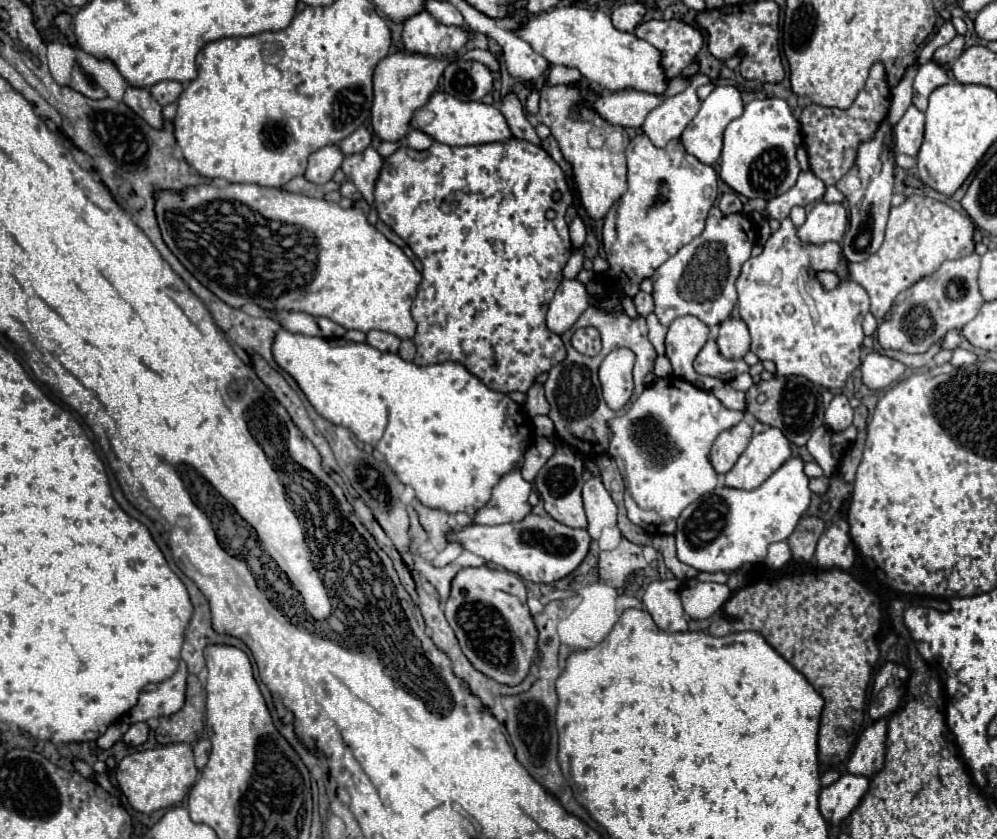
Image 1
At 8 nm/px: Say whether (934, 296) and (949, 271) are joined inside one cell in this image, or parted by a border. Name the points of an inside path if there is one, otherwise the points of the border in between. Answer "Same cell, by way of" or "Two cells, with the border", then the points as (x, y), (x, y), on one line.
Same cell, by way of (938, 284)

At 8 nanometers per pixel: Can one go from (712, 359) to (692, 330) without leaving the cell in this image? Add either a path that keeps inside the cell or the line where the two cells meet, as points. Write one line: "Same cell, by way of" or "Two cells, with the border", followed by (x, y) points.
Two cells, with the border (700, 376), (694, 370), (693, 363), (696, 359), (696, 356), (700, 353), (700, 350), (702, 350), (704, 344), (706, 344), (711, 335)

